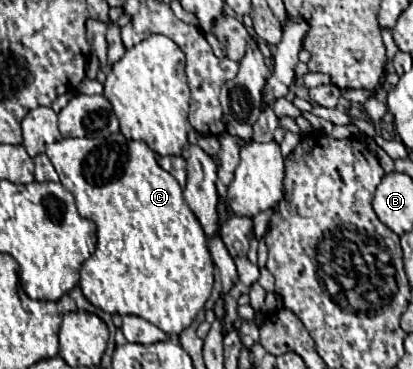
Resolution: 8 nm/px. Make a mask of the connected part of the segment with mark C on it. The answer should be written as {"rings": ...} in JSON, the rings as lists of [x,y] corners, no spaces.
{"rings":[[[117,132],[117,138],[111,138],[111,140],[99,140],[99,138],[63,138],[59,142],[53,142],[51,146],[47,146],[47,156],[49,160],[53,162],[59,178],[61,178],[61,184],[75,196],[75,202],[77,202],[77,210],[83,218],[89,218],[97,224],[97,248],[95,252],[81,264],[81,280],[79,280],[79,286],[85,294],[85,298],[109,312],[109,314],[135,314],[135,316],[141,316],[145,318],[147,322],[159,326],[163,332],[167,334],[181,334],[195,318],[195,314],[205,306],[207,298],[211,296],[211,288],[213,288],[213,260],[211,260],[211,254],[209,254],[209,248],[207,248],[207,236],[199,224],[199,220],[195,218],[195,214],[191,212],[191,208],[187,206],[183,194],[181,194],[181,186],[179,182],[169,174],[165,172],[157,160],[155,160],[155,152],[145,144],[145,142],[139,142],[139,140],[127,140],[121,132]]]}

